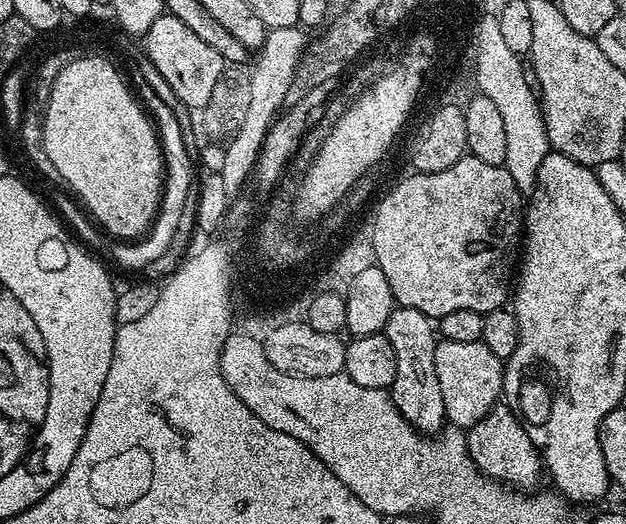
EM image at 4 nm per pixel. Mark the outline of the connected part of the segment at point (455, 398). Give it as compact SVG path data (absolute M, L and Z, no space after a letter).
M441 339L435 349L435 374L439 376L439 393L443 393L445 418L458 429L473 427L475 421L498 406L502 398L505 385L503 361L495 357L485 343Z

